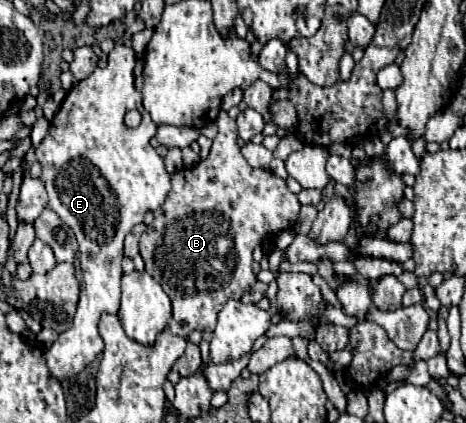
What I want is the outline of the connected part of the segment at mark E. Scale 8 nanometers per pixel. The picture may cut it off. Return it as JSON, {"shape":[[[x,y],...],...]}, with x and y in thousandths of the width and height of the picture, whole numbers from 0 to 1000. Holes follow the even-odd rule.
{"shape":[[[277,73],[255,83],[247,116],[234,125],[230,158],[208,158],[187,187],[157,201],[79,348],[79,381],[92,395],[88,428],[105,456],[101,489],[157,541],[170,574],[174,631],[165,664],[174,702],[165,740],[148,783],[131,787],[101,830],[101,868],[127,901],[174,882],[221,830],[208,768],[221,740],[255,735],[264,565],[281,551],[285,532],[307,527],[315,499],[350,485],[367,447],[350,371],[320,338],[337,314],[337,296],[328,296],[328,281],[307,258],[303,220],[285,201],[290,121],[277,92]],[[285,258],[303,267],[303,296],[273,305],[264,277]],[[195,404],[212,409],[217,437],[208,437],[212,423]]]}

